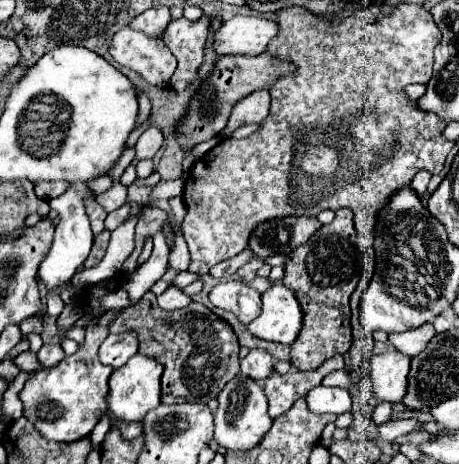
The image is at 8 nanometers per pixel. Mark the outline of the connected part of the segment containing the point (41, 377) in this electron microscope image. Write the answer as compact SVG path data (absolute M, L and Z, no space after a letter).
M112 312L102 314L86 326L84 346L80 346L72 356L66 356L60 364L52 368L40 368L34 376L28 378L26 386L20 392L24 402L24 416L34 424L34 428L54 442L74 442L92 432L98 420L108 412L106 394L108 378L114 372L110 366L104 366L96 358L100 340L108 336L108 322L114 318Z

